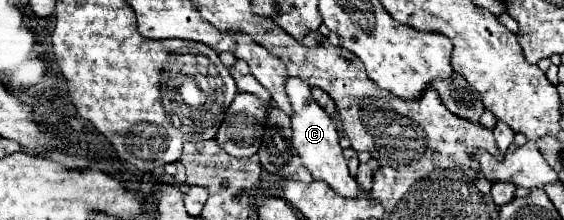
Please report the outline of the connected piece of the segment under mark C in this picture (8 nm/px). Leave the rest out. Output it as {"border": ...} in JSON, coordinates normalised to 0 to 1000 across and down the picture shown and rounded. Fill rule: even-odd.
{"border":[[[512,350],[509,359],[509,432],[512,432],[512,459],[516,459],[520,505],[523,505],[523,523],[516,532],[516,559],[520,559],[520,668],[530,686],[530,714],[534,714],[537,750],[551,777],[555,814],[576,823],[605,895],[619,895],[619,905],[637,895],[637,841],[619,795],[615,732],[612,732],[608,677],[601,659],[598,577],[594,577],[590,541],[551,441],[551,395],[537,359]]]}

